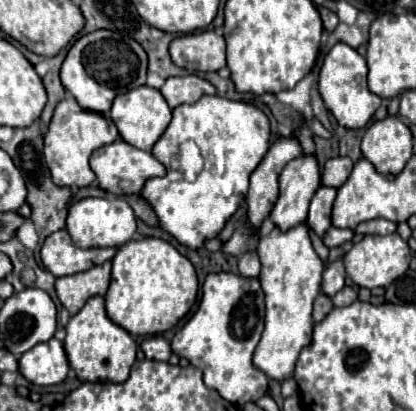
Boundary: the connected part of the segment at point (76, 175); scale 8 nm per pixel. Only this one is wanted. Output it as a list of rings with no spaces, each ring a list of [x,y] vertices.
[[[73,96],[63,98],[55,106],[53,118],[51,118],[47,134],[45,134],[45,160],[47,160],[49,172],[51,172],[51,180],[57,186],[67,186],[73,190],[83,188],[83,186],[91,186],[97,178],[89,166],[91,152],[95,148],[101,148],[105,144],[115,142],[117,138],[119,138],[119,130],[113,124],[113,120],[109,120],[107,116],[103,116],[99,112],[79,108],[79,104]]]

